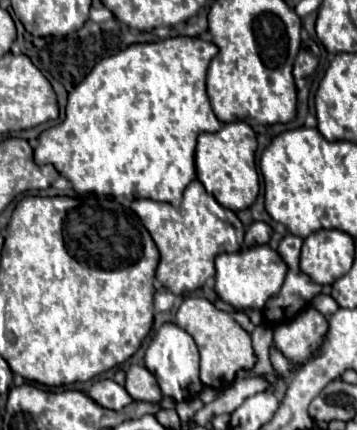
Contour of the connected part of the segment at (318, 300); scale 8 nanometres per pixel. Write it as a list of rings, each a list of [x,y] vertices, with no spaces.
[[[318,295],[312,300],[312,305],[325,316],[329,316],[338,310],[337,302],[330,295]]]

